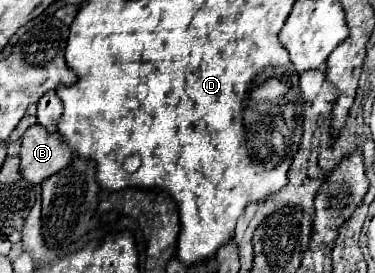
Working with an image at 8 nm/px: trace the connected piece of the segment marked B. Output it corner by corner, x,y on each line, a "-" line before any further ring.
36,123
24,133
18,157
22,177
32,185
40,185
72,163
72,149
60,141
58,133
48,133

